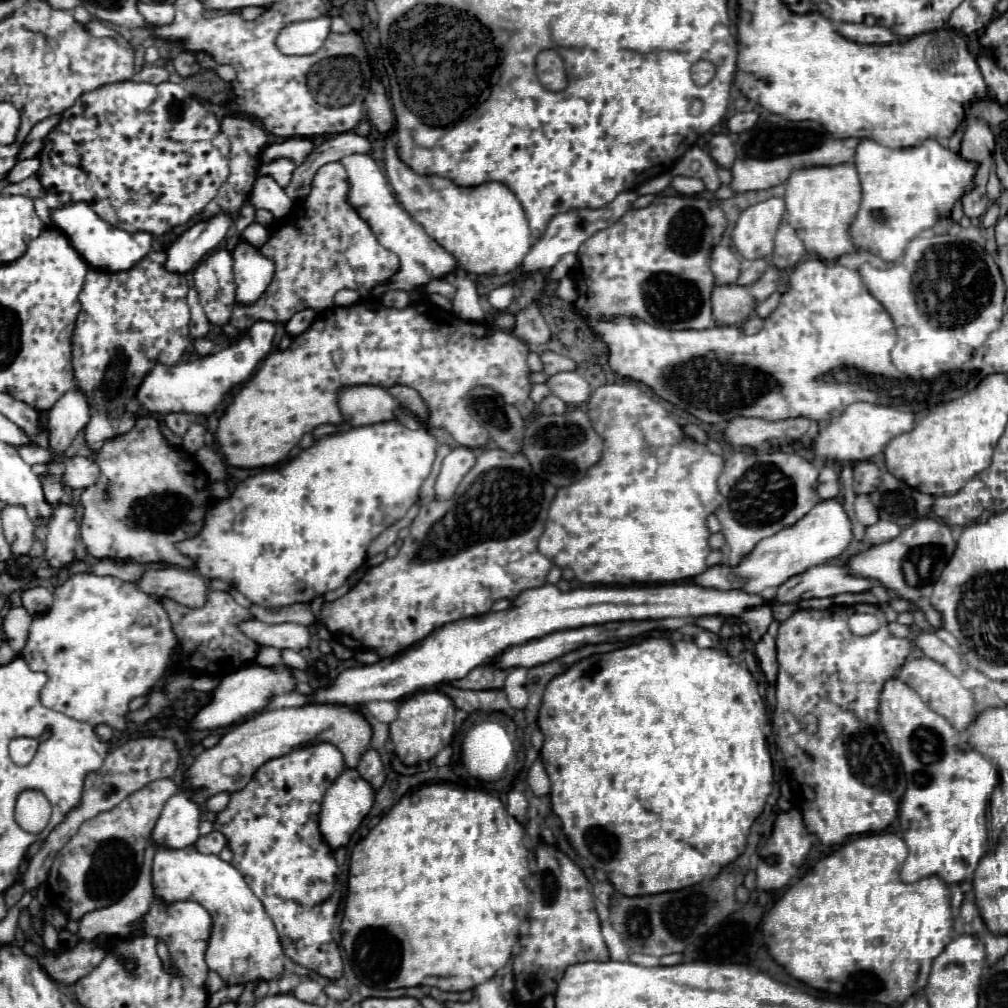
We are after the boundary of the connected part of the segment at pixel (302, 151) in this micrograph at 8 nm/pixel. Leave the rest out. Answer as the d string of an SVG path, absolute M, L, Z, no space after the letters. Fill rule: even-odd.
M289 138L277 145L267 145L265 151L261 153L261 161L267 163L267 161L279 159L279 157L291 157L295 161L295 165L301 165L314 148L314 143L308 138Z

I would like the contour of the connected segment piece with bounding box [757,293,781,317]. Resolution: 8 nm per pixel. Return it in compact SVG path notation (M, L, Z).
M773 293L769 299L765 299L765 301L761 301L761 303L757 303L757 315L759 317L767 317L775 307L777 307L777 303L779 303L779 293Z

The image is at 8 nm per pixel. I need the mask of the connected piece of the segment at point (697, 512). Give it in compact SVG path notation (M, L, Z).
M613 383L613 385L603 385L599 389L593 391L589 403L587 403L587 415L591 419L593 429L597 431L597 435L603 439L603 457L597 465L587 469L587 475L569 485L569 487L561 487L557 489L557 495L551 503L549 509L549 517L547 517L547 525L545 525L545 533L539 539L539 551L551 559L553 565L561 567L561 569L571 569L575 573L575 579L585 583L585 585L637 585L637 583L675 583L675 581L683 581L683 579L693 579L697 575L701 575L707 567L705 567L705 559L711 551L707 539L709 539L709 529L707 529L707 515L717 511L717 505L721 505L721 493L717 489L717 477L725 465L721 455L711 453L705 445L693 441L691 437L687 437L681 429L681 425L673 419L673 415L661 405L661 401L657 401L655 397L647 395L643 389L639 389L633 383Z

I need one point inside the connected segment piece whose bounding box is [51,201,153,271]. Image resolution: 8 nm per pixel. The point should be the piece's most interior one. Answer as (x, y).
(105, 247)

